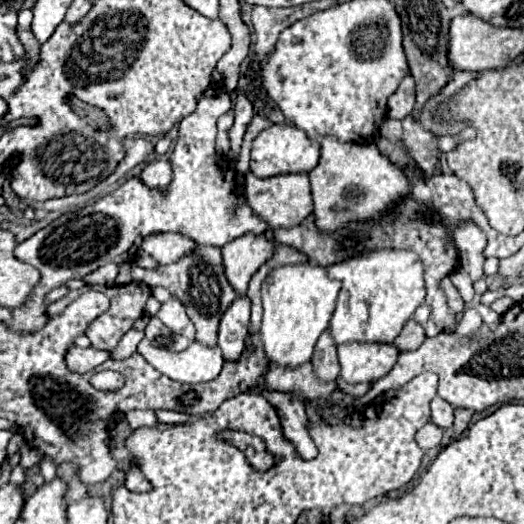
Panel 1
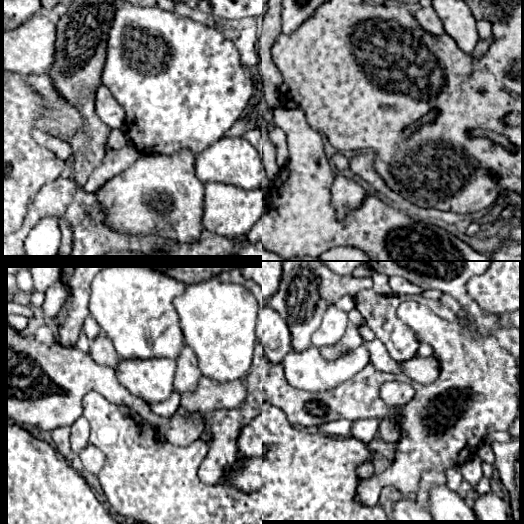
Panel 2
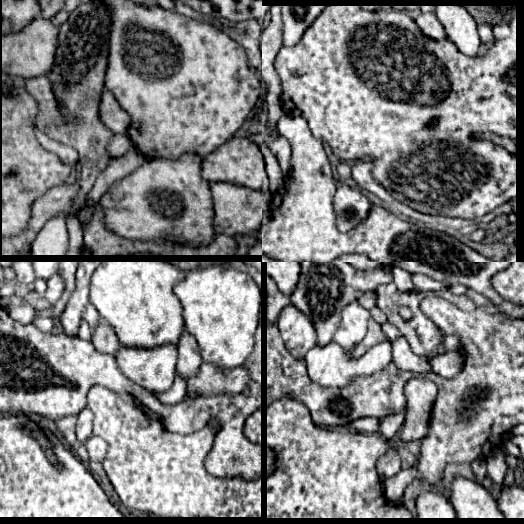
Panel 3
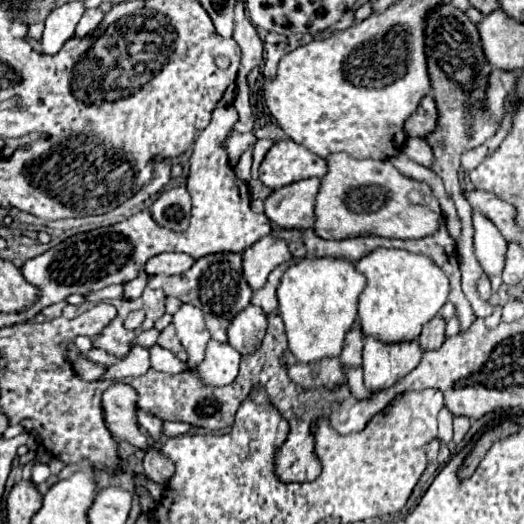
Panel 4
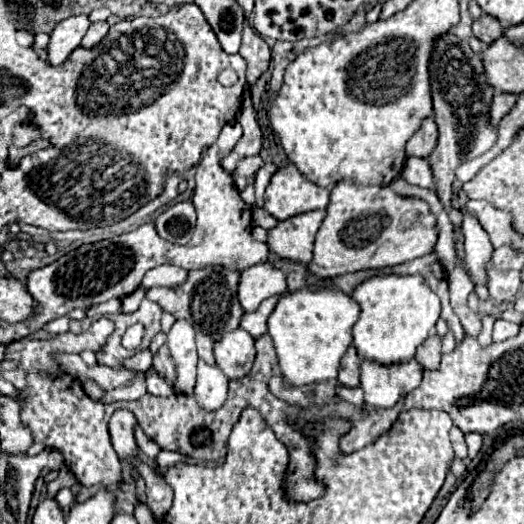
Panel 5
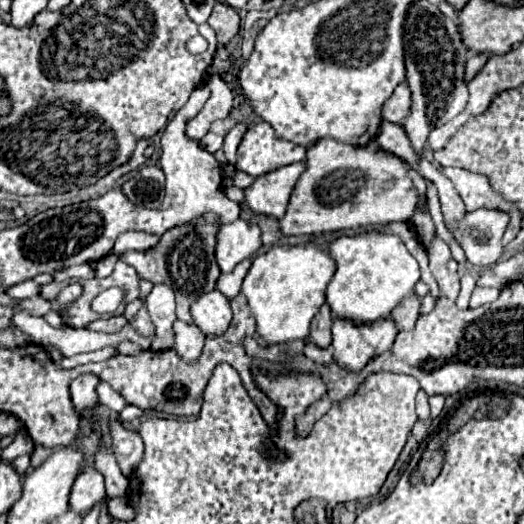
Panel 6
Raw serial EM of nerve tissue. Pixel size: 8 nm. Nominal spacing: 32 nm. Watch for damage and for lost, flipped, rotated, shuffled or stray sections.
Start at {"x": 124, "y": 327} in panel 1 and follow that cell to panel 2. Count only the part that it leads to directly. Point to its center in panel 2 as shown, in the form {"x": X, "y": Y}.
{"x": 379, "y": 312}

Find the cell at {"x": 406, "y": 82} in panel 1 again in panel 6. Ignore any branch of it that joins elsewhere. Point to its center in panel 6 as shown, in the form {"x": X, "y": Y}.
{"x": 397, "y": 108}

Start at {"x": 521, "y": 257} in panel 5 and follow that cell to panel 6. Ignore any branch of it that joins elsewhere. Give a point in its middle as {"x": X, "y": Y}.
{"x": 480, "y": 233}

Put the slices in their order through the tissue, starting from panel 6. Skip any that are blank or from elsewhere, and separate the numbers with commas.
6, 5, 4, 3, 2, 1

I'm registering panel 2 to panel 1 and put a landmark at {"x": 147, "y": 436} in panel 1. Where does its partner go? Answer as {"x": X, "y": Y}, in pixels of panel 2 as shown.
{"x": 355, "y": 448}

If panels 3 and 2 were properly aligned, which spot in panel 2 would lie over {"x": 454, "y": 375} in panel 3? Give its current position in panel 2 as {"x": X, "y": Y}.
{"x": 431, "y": 380}

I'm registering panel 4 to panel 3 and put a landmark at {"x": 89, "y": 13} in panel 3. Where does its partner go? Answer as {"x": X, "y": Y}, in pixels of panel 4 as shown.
{"x": 442, "y": 11}

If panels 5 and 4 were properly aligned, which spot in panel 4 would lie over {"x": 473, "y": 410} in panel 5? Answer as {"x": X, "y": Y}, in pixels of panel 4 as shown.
{"x": 466, "y": 392}

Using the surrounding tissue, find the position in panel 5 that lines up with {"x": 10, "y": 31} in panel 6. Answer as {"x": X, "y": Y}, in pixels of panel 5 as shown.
{"x": 46, "y": 67}

